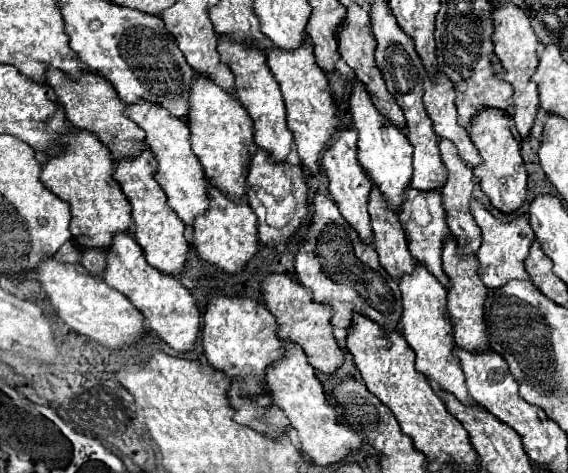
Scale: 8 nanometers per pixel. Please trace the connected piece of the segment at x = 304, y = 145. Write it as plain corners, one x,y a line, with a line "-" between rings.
308,40
294,52
284,52
280,48
272,48
268,52
268,66
282,90
284,102
286,102
288,128
294,134
300,164
304,168
308,168
310,176
318,176
320,174
320,154
326,150
326,144
332,138
332,134
340,128
340,118
336,114
336,104
332,98
330,82
326,78
326,74
322,72
322,68
316,64
312,44

